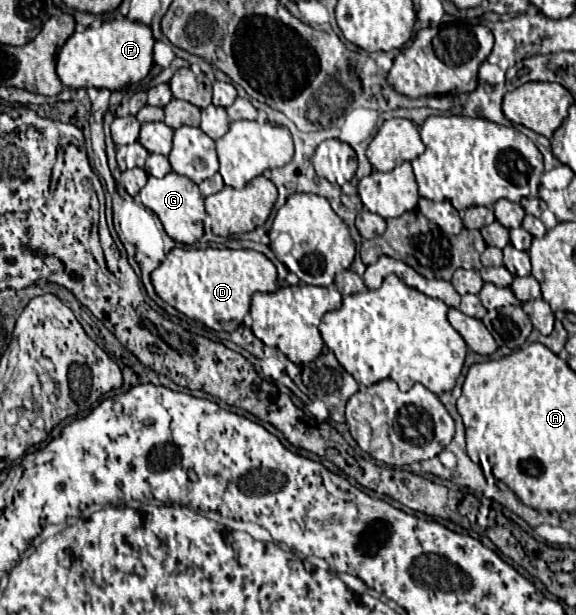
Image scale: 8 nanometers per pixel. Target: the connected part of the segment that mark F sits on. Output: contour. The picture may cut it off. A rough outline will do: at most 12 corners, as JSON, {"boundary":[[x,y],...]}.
{"boundary":[[106,21],[58,51],[66,87],[124,89],[152,67],[148,25]]}

